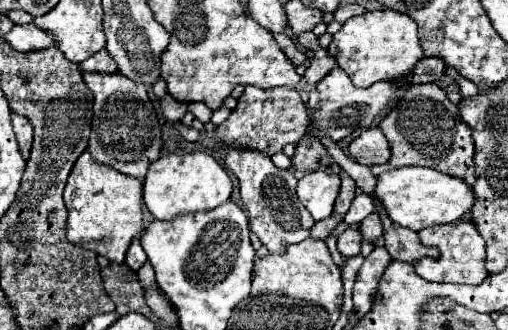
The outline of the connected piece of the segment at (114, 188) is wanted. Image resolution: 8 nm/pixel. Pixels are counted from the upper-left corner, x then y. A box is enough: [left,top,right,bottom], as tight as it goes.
[65,151,143,263]

